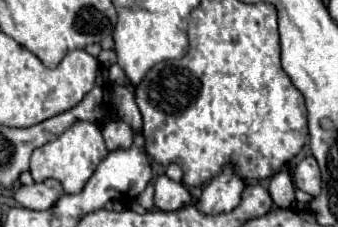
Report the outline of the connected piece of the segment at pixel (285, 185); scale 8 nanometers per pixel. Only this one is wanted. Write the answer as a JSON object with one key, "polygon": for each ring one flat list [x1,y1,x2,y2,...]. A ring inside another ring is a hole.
{"polygon":[[281,171,274,175,269,186,269,192,275,204,285,207,286,209,295,208,297,204,295,198,295,187,288,171],[283,192,287,192,287,194,283,194]]}

